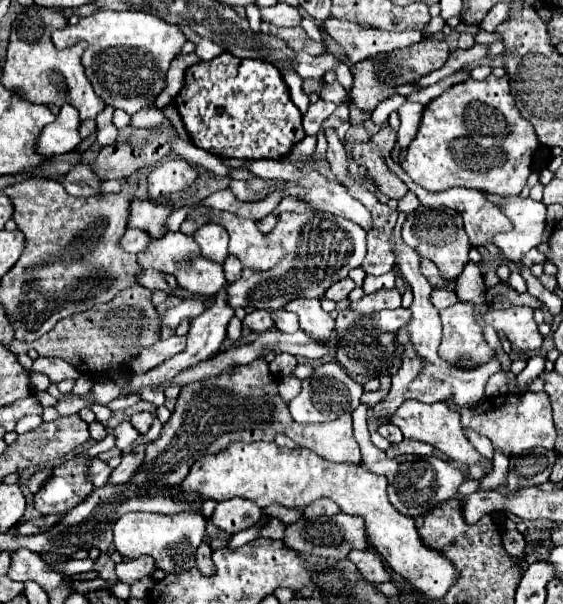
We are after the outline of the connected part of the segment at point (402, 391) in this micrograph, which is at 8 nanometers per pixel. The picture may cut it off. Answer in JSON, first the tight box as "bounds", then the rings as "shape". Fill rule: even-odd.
{"bounds":[387,212,503,410],"shape":[[[399,212],[397,226],[393,228],[393,234],[391,234],[391,244],[393,244],[393,254],[397,260],[397,270],[407,280],[407,284],[413,288],[415,298],[411,304],[411,322],[397,332],[395,344],[397,344],[397,354],[401,358],[401,366],[393,374],[393,380],[391,380],[391,390],[387,394],[387,410],[395,410],[399,404],[403,404],[409,398],[419,400],[419,402],[429,402],[429,404],[453,398],[453,402],[459,406],[477,406],[479,402],[485,400],[485,384],[487,384],[489,376],[495,372],[501,372],[503,366],[497,358],[493,358],[491,362],[487,362],[479,368],[457,372],[457,368],[447,366],[437,356],[437,346],[439,346],[439,338],[441,338],[441,322],[439,322],[439,312],[429,302],[429,294],[431,294],[433,286],[427,282],[427,278],[419,270],[421,256],[411,246],[407,246],[401,238],[401,226],[403,226],[405,218],[407,216],[403,212]]]}

